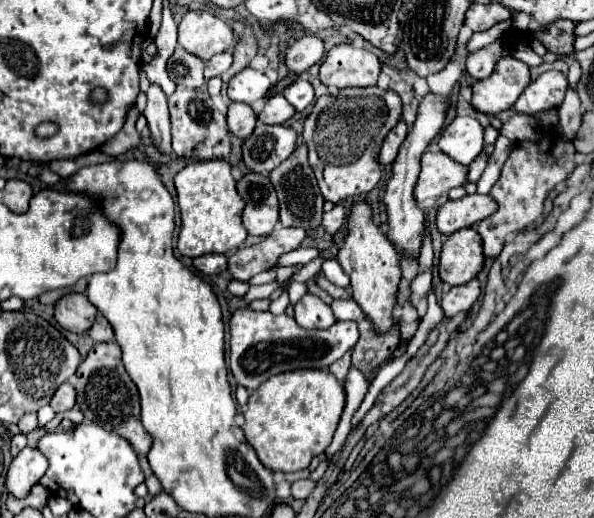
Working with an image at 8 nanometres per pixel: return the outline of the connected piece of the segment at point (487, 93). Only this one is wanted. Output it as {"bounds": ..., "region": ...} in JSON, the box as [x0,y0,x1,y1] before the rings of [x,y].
{"bounds":[472,55,530,115],"region":[[[506,55],[498,61],[494,73],[488,79],[478,80],[472,85],[474,109],[494,115],[510,109],[520,93],[530,83],[528,65]]]}

